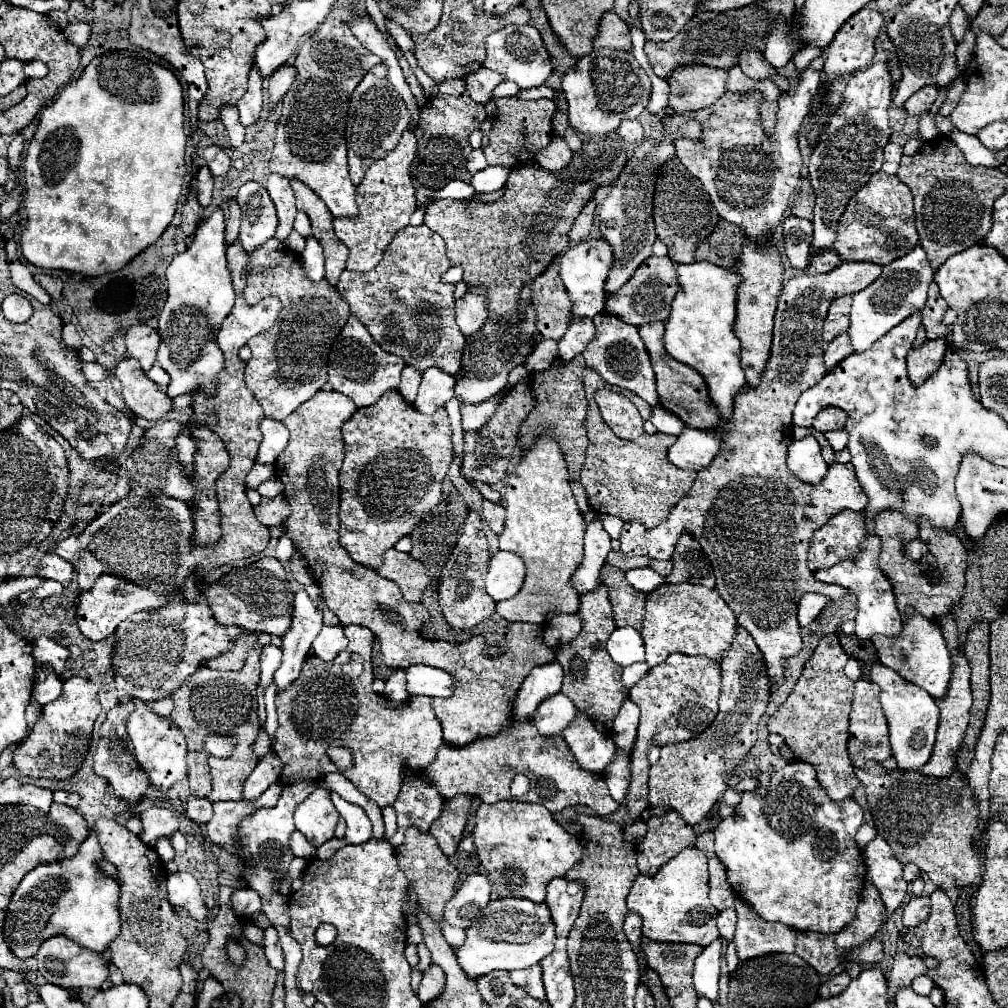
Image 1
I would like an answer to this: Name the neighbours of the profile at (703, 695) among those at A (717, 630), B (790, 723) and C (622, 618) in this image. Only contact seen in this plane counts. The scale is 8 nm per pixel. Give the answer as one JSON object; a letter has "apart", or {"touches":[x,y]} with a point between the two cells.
{"A":{"touches":[687,655]},"B":"apart","C":"apart"}

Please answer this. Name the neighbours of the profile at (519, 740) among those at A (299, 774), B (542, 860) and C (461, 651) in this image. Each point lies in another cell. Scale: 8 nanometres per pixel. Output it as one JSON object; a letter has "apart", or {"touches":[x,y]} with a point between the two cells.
{"A":{"touches":[435,757]},"B":{"touches":[536,803]},"C":{"touches":[478,737]}}

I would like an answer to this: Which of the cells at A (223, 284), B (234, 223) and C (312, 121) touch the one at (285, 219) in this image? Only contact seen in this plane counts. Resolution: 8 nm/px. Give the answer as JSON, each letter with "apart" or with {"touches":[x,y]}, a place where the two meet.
{"A":"apart","B":"apart","C":{"touches":[281,175]}}

